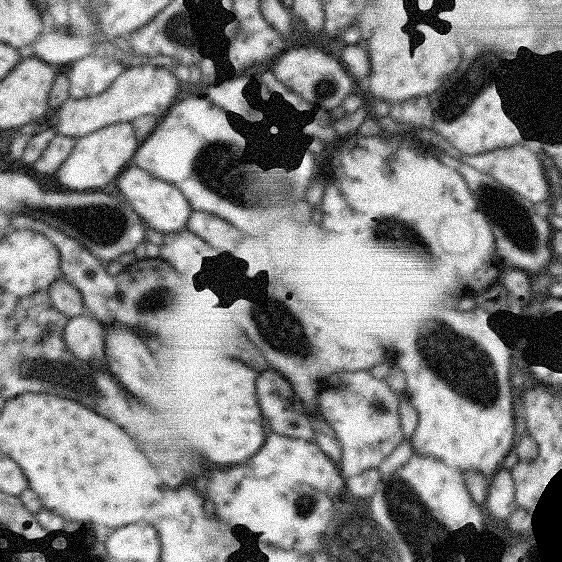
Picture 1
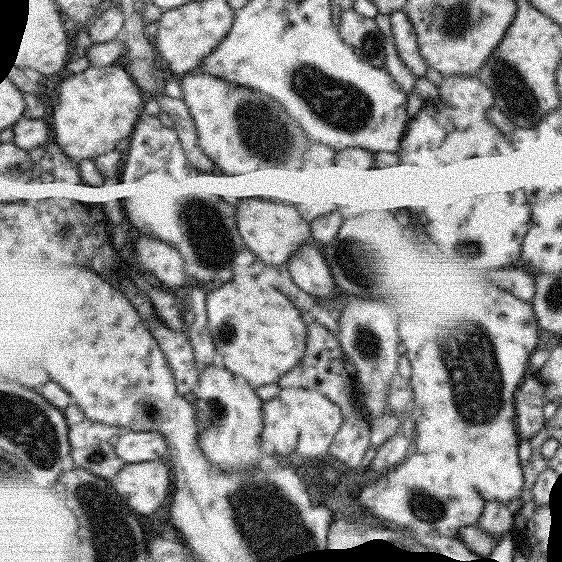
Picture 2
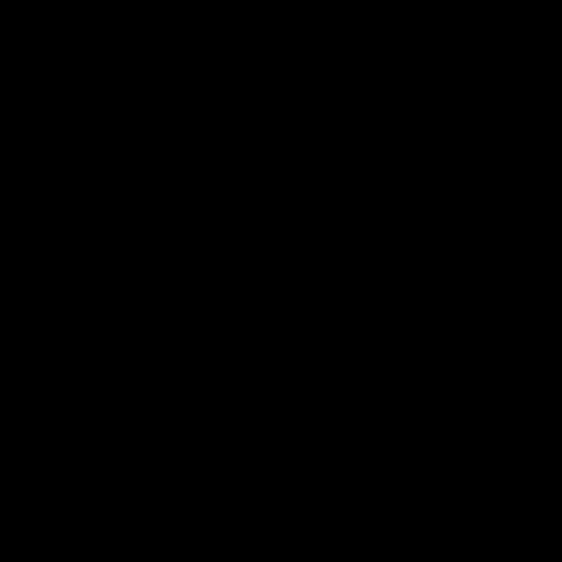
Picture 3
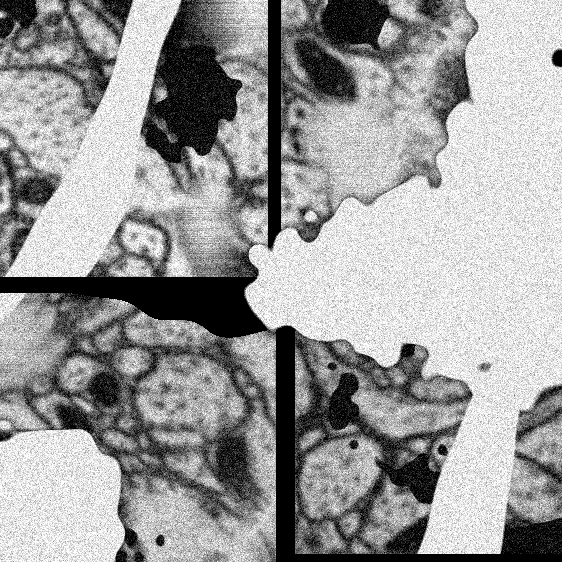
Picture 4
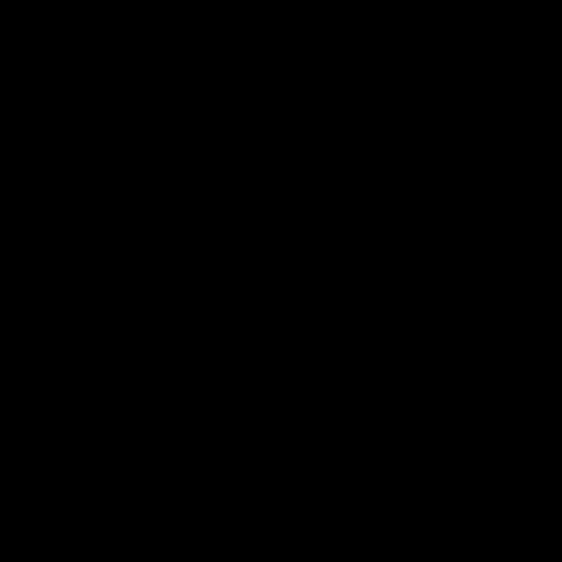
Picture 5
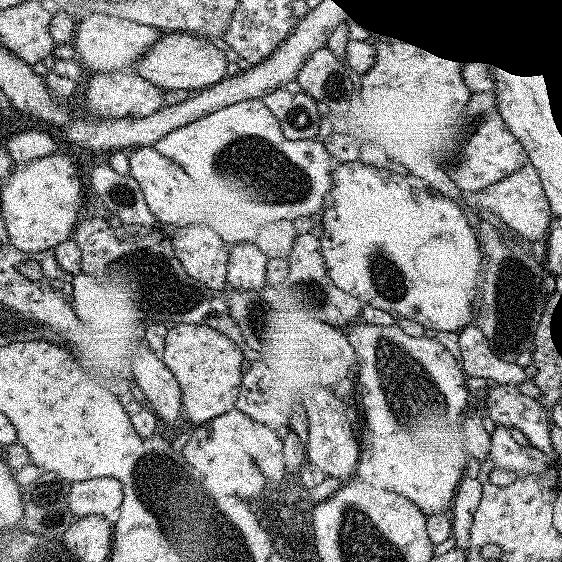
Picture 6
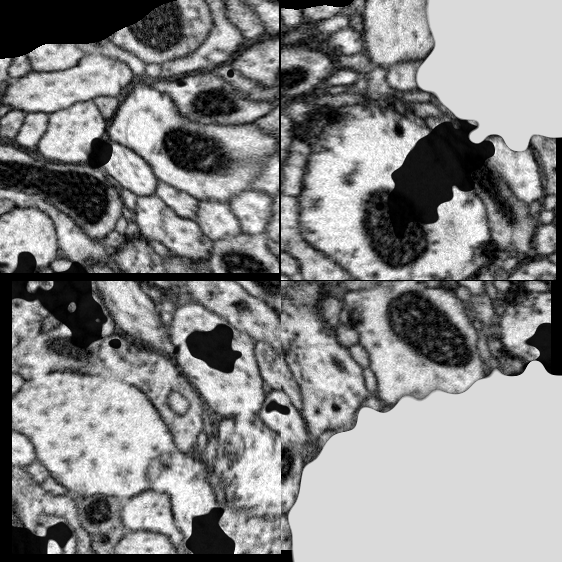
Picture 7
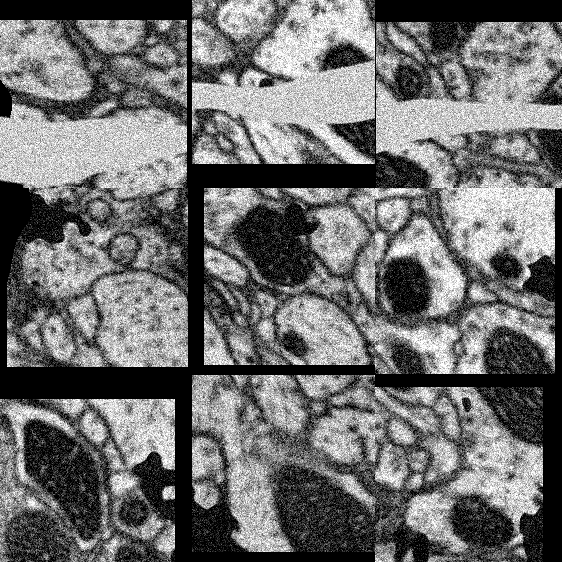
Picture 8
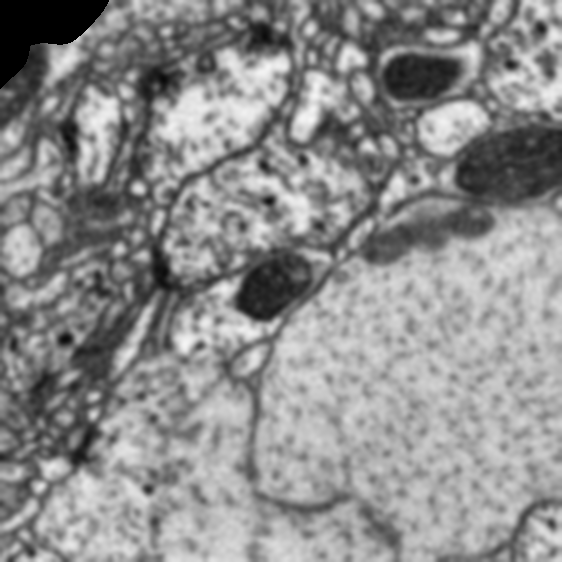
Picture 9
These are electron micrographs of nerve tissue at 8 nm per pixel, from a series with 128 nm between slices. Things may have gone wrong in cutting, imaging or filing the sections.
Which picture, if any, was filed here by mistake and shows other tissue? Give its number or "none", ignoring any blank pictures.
9

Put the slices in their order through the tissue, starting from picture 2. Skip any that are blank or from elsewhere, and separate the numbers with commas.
2, 8, 4, 6, 1, 7

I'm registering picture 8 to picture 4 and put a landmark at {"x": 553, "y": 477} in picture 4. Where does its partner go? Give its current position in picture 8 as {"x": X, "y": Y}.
{"x": 297, "y": 133}

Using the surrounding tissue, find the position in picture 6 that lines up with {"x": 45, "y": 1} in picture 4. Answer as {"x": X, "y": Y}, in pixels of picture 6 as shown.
{"x": 51, "y": 268}

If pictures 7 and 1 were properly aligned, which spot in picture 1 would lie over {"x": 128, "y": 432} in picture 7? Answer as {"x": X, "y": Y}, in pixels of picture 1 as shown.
{"x": 106, "y": 465}

